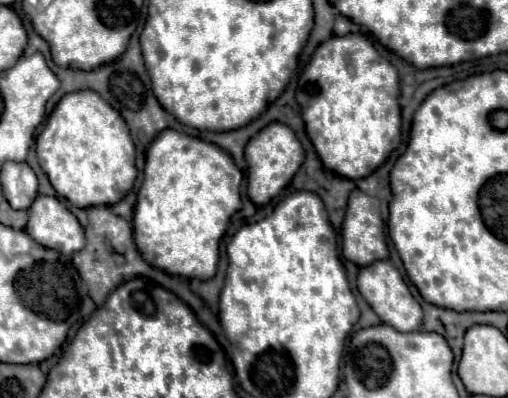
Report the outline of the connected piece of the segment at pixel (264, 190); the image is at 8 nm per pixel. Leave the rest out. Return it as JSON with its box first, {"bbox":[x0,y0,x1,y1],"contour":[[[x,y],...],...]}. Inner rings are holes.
{"bbox":[244,123,304,205],"contour":[[[270,123],[248,141],[244,159],[248,163],[248,197],[256,205],[266,205],[274,197],[278,197],[282,189],[290,183],[290,179],[304,161],[304,149],[288,125]]]}

